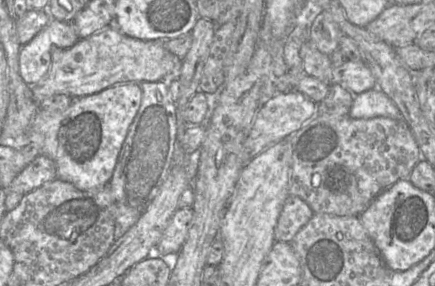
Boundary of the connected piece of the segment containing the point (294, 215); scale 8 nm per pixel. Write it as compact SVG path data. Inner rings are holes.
M289 196L283 205L274 230L275 241L291 242L313 215L313 210L305 201L297 196Z

